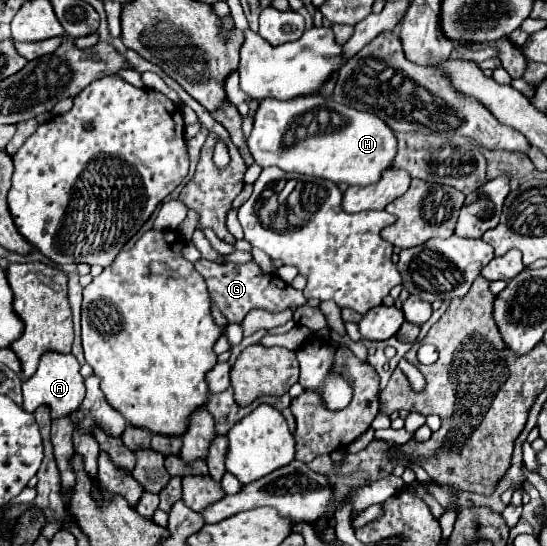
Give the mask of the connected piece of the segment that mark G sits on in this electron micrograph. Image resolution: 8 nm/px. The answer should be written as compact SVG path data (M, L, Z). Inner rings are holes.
M198 259L194 263L196 271L206 279L208 291L214 299L214 303L218 305L218 309L226 315L228 323L240 323L246 313L250 313L252 309L266 309L266 311L284 311L292 305L300 307L306 303L302 291L296 291L294 287L286 285L278 275L264 275L260 271L260 267L256 265L256 261L248 261L248 263L212 263L206 259Z

